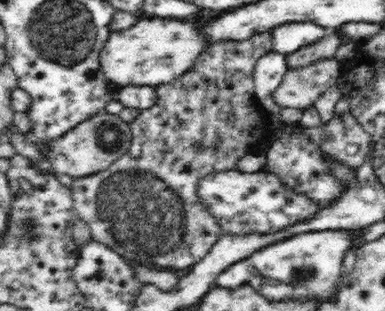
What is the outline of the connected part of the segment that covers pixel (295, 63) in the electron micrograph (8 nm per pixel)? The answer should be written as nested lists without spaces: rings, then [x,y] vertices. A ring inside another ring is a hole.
[[[335,31],[335,34],[325,36],[318,42],[303,46],[301,49],[295,50],[295,53],[288,55],[286,57],[287,67],[289,70],[298,70],[310,66],[313,62],[333,58],[337,48],[344,42],[345,39]]]

